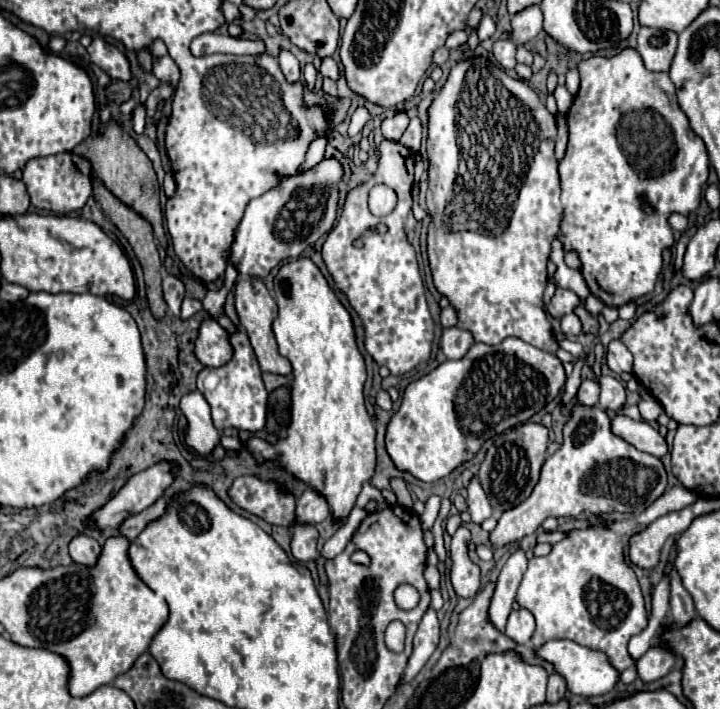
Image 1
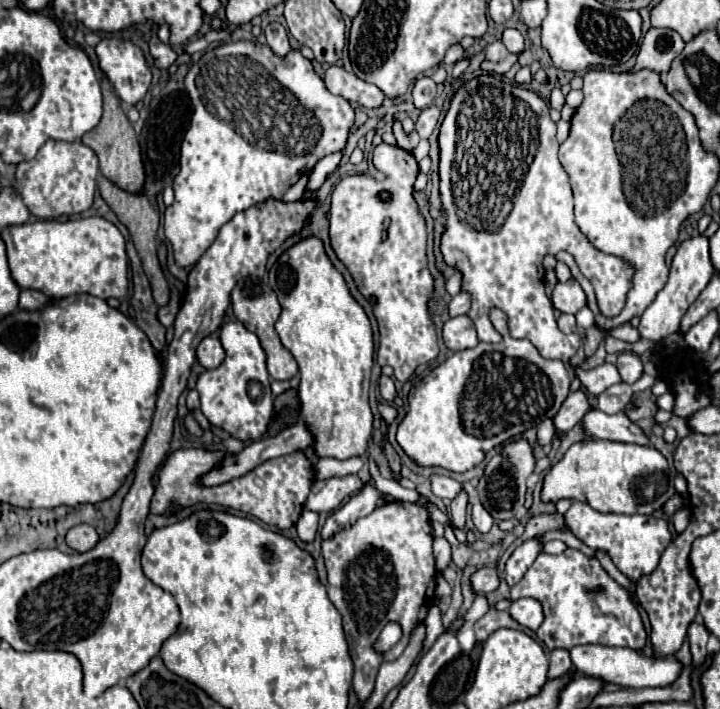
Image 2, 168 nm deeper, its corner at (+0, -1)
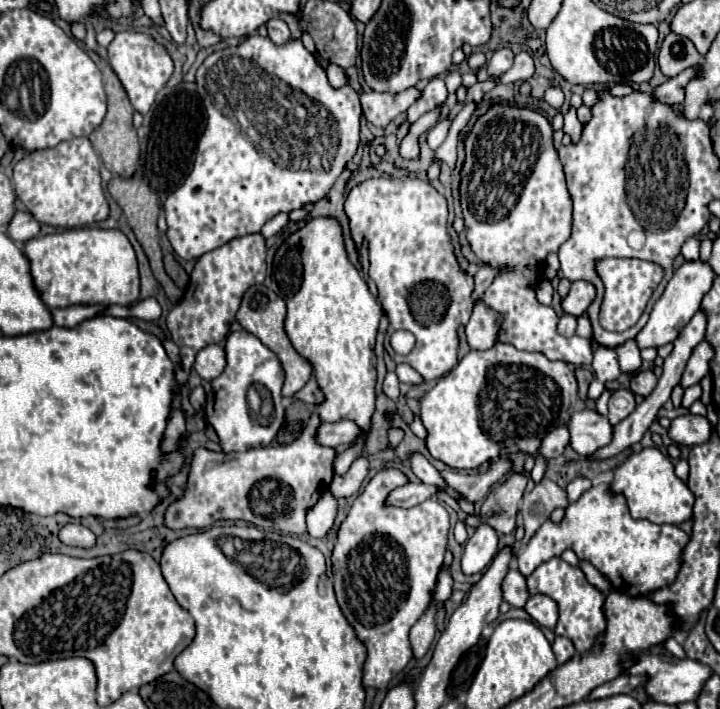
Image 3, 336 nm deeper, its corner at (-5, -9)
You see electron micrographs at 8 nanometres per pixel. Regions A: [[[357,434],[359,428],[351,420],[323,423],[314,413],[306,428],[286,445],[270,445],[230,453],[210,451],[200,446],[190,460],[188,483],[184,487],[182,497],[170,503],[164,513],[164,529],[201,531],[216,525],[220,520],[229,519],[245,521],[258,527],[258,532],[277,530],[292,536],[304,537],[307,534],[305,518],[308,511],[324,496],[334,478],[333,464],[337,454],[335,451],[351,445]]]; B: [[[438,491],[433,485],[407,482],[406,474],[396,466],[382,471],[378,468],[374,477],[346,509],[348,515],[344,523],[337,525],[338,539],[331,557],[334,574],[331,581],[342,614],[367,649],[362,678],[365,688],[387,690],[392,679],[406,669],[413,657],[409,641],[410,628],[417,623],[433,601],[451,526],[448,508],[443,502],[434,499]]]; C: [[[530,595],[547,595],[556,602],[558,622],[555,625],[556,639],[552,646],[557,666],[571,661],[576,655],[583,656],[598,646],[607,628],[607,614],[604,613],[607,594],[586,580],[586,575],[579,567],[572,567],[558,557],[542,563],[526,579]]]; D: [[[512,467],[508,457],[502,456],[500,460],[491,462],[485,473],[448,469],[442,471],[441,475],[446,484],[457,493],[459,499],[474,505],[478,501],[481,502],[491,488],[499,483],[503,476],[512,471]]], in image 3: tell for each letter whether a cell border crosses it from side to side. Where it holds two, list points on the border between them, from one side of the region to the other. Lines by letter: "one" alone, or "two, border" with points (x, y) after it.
A: two, border (321, 422), (315, 430), (314, 441), (335, 450)
B: two, border (407, 482), (396, 486), (385, 497), (386, 505), (409, 507), (423, 500), (433, 499)
C: two, border (556, 636), (565, 636), (571, 642), (577, 654)
D: one

